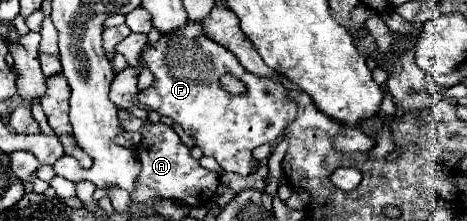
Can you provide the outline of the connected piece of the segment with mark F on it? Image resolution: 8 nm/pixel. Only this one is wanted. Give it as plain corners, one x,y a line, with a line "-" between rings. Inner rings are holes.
187,24
177,32
161,36
149,52
143,52
143,60
155,76
151,88
139,92
139,104
149,110
169,116
173,122
181,124
183,130
197,140
197,146
205,156
219,162
225,172
247,176
257,166
253,150
261,144
273,142
283,136
287,124
295,118
295,104
287,100
287,88
273,78
257,78
247,72
235,54
203,34
201,24
-
233,74
241,78
247,86
245,96
233,96
221,92
219,76

